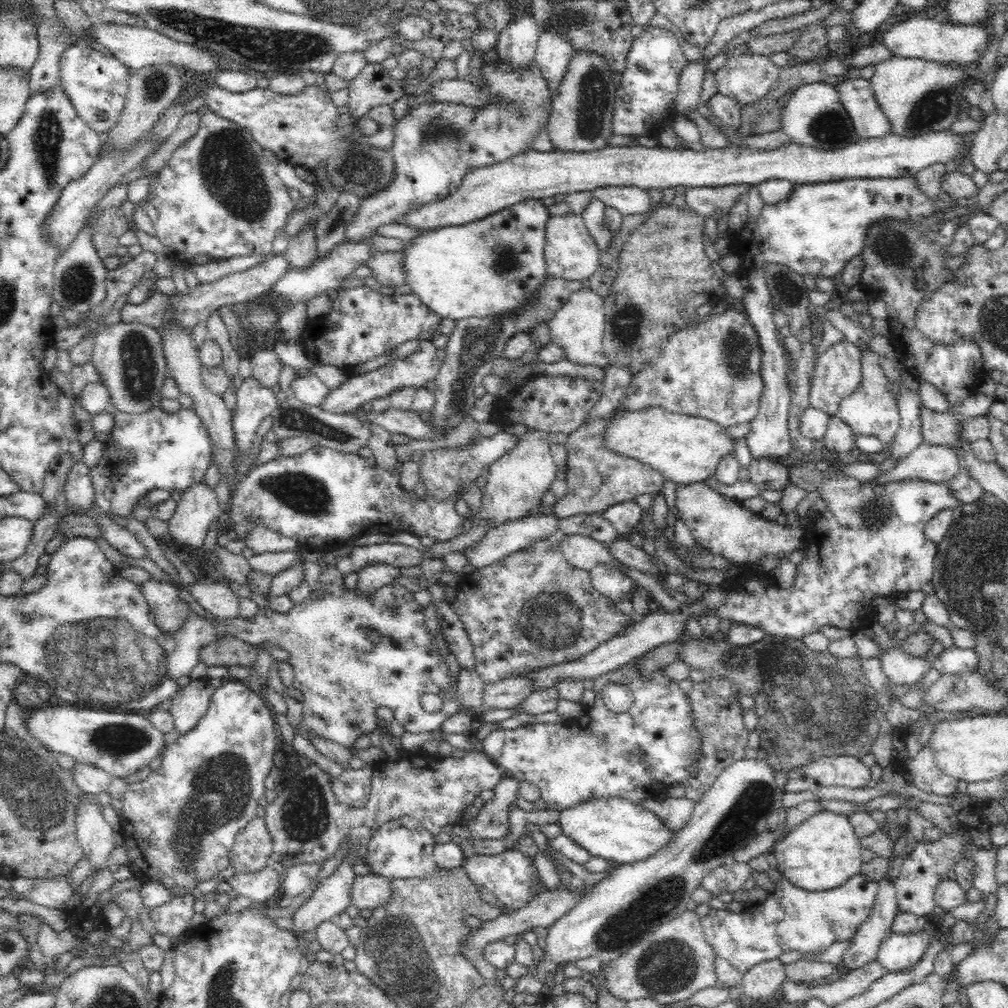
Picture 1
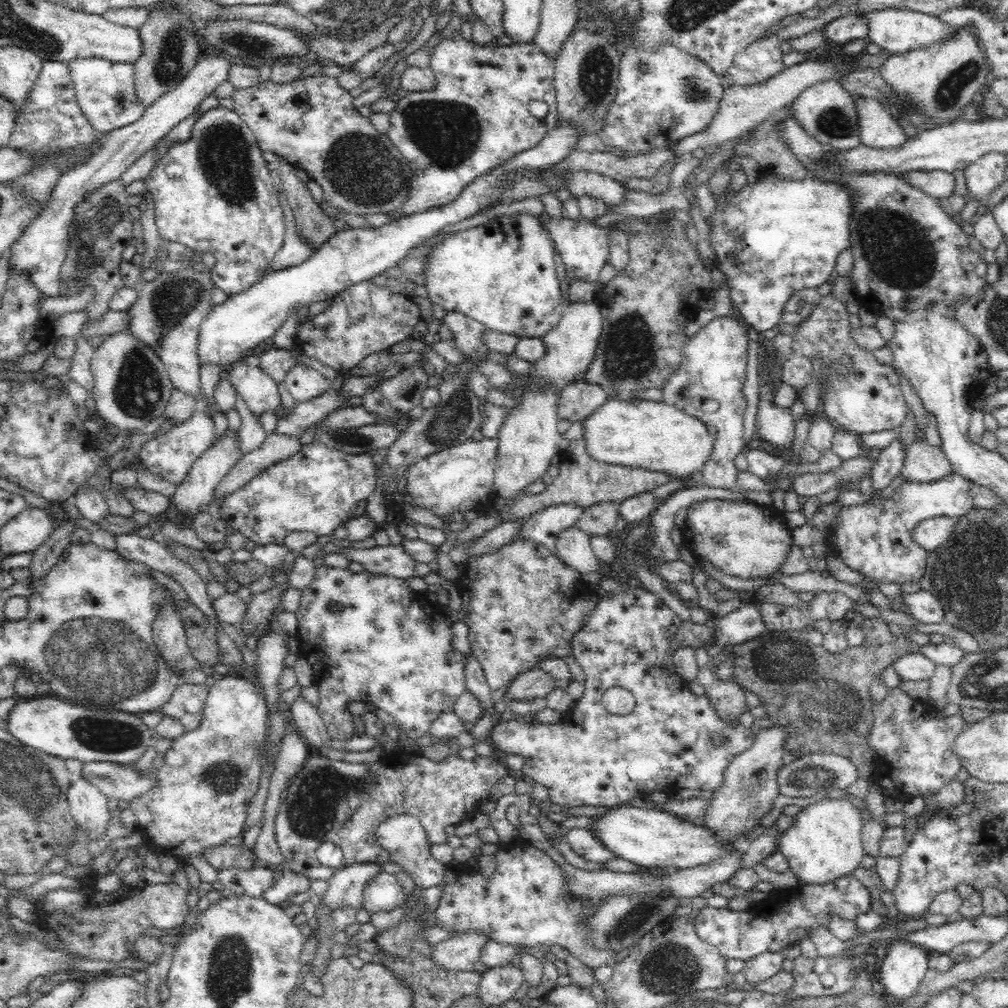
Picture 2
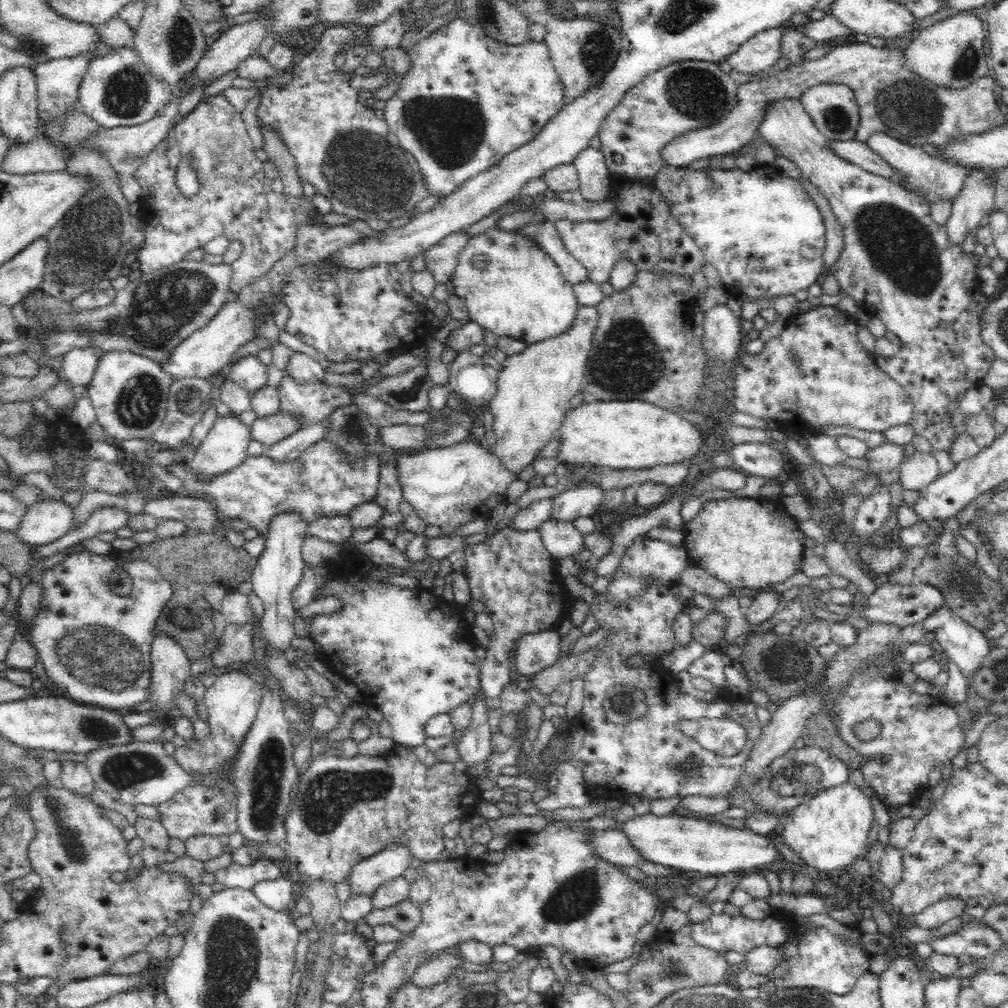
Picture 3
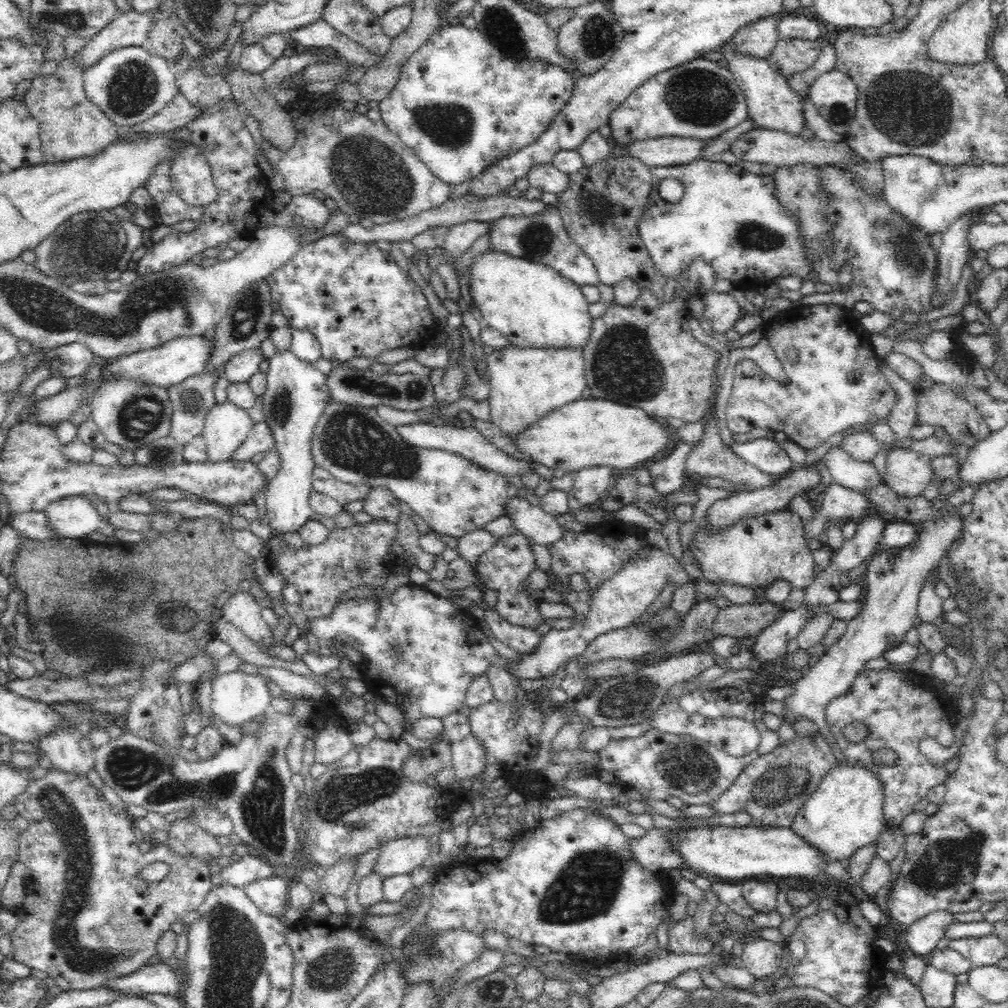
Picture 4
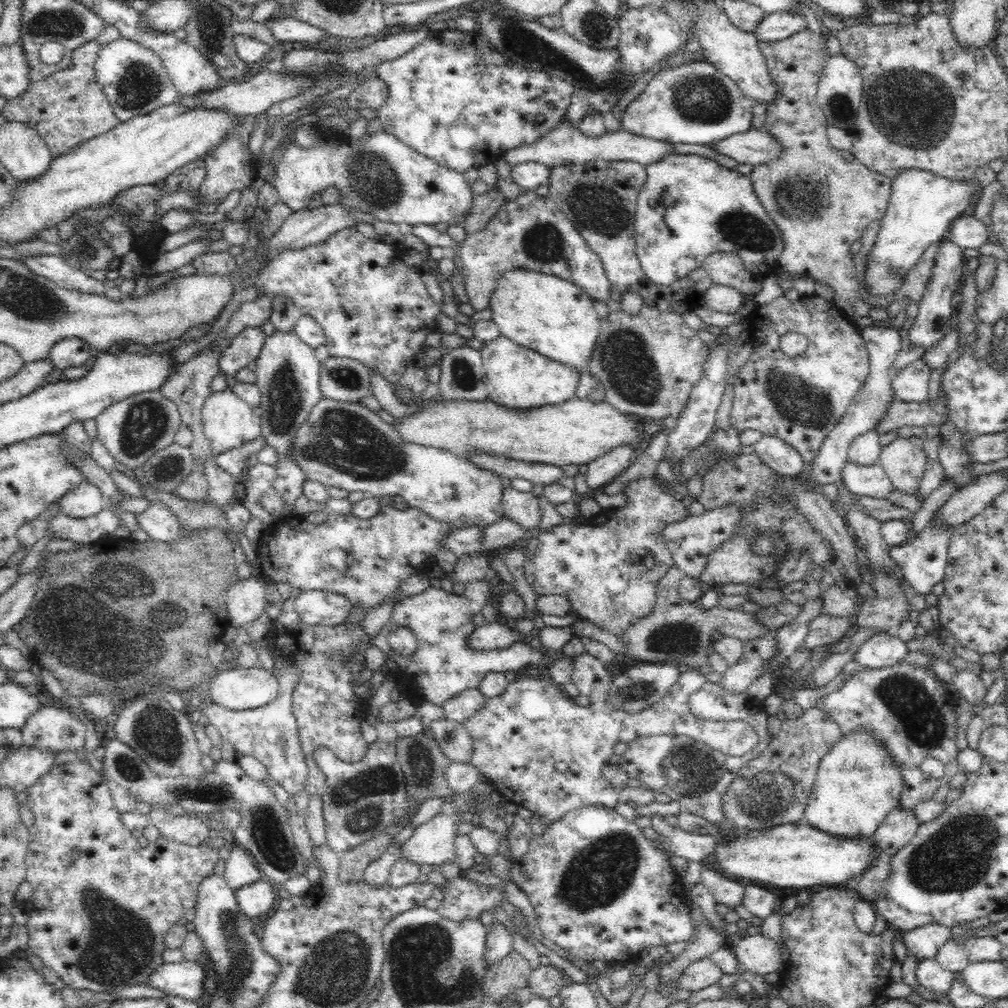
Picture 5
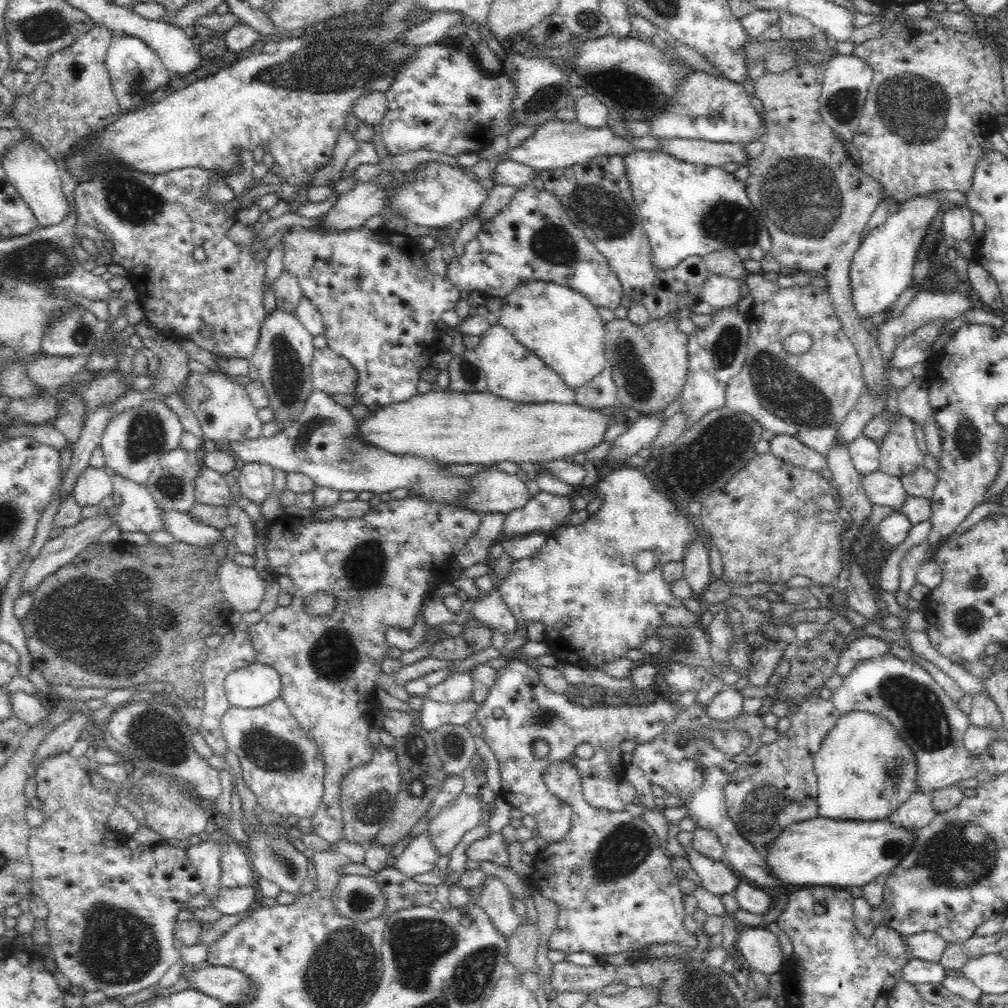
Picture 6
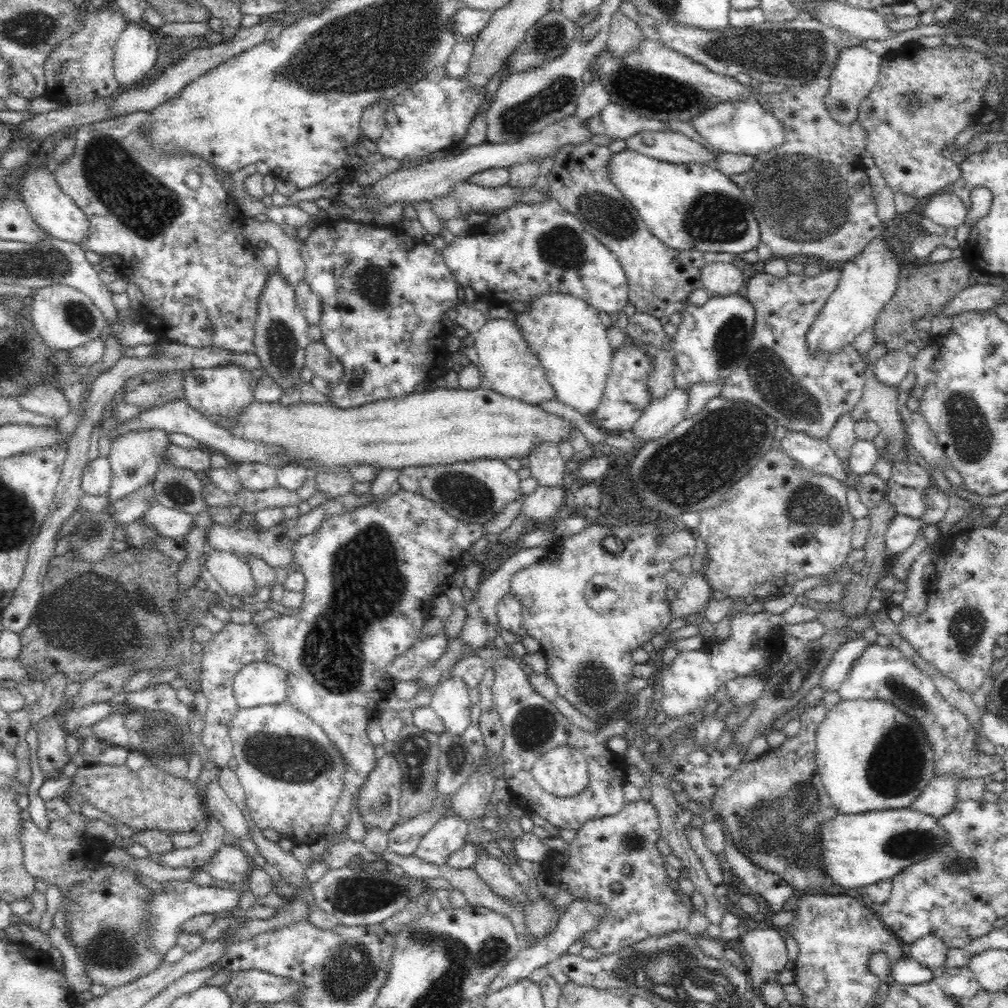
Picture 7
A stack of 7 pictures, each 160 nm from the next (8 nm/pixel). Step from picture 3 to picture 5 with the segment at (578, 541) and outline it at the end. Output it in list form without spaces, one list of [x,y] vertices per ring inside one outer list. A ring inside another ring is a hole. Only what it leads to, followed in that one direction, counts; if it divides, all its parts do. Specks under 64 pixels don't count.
[[[511,486],[503,488],[502,509],[504,516],[521,524],[523,530],[538,530],[540,524],[539,499],[531,492],[519,492]]]

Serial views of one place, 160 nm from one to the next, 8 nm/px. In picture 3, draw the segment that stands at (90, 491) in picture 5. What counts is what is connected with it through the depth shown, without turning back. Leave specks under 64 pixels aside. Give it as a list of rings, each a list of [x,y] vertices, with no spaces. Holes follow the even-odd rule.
[[[44,499],[27,507],[15,533],[20,540],[35,546],[54,542],[76,530],[73,510],[63,500]]]

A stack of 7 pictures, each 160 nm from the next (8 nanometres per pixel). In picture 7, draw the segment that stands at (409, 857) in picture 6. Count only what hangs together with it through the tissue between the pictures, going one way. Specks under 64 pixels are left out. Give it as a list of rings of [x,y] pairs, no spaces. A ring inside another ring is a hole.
[[[455,814],[443,816],[429,832],[426,832],[414,855],[426,862],[442,866],[448,856],[456,850],[464,849],[471,822]]]

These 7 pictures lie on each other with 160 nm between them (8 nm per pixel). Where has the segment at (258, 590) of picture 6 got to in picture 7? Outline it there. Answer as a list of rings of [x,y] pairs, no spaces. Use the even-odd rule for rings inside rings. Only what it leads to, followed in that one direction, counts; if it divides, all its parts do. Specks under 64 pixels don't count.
[[[208,548],[205,552],[204,566],[230,595],[239,599],[253,595],[251,568],[241,557],[226,550]]]

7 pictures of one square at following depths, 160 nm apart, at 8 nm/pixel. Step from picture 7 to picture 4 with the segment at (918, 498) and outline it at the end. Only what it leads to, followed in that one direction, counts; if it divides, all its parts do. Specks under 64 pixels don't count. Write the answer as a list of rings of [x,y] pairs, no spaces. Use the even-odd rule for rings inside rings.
[[[832,447],[823,457],[825,466],[833,476],[834,483],[849,490],[870,492],[884,484],[882,476],[872,462],[859,461],[846,454],[842,447]]]

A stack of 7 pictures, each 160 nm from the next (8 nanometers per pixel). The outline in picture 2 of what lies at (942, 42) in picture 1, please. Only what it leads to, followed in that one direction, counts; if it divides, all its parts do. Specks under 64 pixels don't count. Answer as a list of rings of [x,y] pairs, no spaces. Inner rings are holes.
[[[886,8],[857,13],[856,16],[866,21],[866,25],[868,25],[866,36],[870,38],[870,42],[878,44],[881,49],[888,50],[892,55],[904,54],[908,50],[914,50],[914,48],[920,48],[920,46],[928,46],[934,40],[944,40],[954,30],[953,26],[932,15],[907,9]]]

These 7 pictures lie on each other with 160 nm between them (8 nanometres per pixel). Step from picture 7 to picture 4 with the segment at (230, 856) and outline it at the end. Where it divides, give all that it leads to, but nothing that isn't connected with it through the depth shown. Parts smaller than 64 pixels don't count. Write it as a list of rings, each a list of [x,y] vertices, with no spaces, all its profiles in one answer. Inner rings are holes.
[[[254,852],[243,857],[234,857],[230,866],[222,867],[219,873],[224,883],[242,889],[246,884],[276,874],[273,866]]]

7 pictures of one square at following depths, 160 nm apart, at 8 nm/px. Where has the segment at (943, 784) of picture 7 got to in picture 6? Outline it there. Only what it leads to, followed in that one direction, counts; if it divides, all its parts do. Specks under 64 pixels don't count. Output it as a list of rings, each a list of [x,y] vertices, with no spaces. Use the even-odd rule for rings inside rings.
[[[918,789],[904,804],[892,812],[889,818],[898,827],[918,831],[928,826],[938,813],[940,813],[939,810],[936,810],[932,804],[931,792]]]

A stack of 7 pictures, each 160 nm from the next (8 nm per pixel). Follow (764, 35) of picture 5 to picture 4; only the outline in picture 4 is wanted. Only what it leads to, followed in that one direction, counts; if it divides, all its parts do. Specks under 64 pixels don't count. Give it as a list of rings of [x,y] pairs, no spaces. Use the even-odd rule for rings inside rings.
[[[799,12],[788,13],[776,17],[776,31],[778,38],[803,38],[806,40],[818,39],[823,24],[810,16],[804,16]]]

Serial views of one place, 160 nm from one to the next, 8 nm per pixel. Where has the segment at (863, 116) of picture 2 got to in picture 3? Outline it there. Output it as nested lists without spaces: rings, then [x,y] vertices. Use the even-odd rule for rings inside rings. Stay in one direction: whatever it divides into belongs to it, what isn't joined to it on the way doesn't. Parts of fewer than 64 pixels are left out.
[[[876,133],[870,136],[867,140],[867,145],[902,177],[902,182],[898,183],[904,189],[924,197],[930,205],[937,201],[951,201],[954,204],[956,202],[955,198],[960,194],[964,186],[965,180],[974,171],[984,171],[986,177],[992,181],[994,186],[995,181],[998,179],[999,168],[978,168],[977,166],[962,166],[961,164],[946,162],[943,158],[937,158],[926,153],[920,147],[904,143],[884,133]]]

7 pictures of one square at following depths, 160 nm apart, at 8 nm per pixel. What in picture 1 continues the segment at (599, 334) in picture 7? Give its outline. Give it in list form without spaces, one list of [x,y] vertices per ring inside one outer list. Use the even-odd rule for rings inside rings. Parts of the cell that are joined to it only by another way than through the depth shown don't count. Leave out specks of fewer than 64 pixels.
[[[532,199],[490,214],[482,220],[432,229],[428,234],[414,238],[403,251],[406,283],[432,312],[444,318],[456,320],[511,315],[524,303],[535,299],[542,284],[551,277],[544,259],[546,225],[550,218],[542,199]]]

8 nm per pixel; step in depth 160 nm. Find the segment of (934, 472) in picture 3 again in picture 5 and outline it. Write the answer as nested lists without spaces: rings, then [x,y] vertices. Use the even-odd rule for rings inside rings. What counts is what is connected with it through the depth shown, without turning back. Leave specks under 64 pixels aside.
[[[898,436],[895,441],[882,446],[879,463],[898,489],[916,495],[920,478],[924,474],[926,453],[915,447],[908,438]]]

